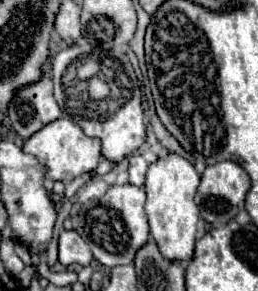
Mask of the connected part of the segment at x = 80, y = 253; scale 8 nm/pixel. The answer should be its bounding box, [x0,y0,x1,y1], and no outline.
[59,230,93,266]

